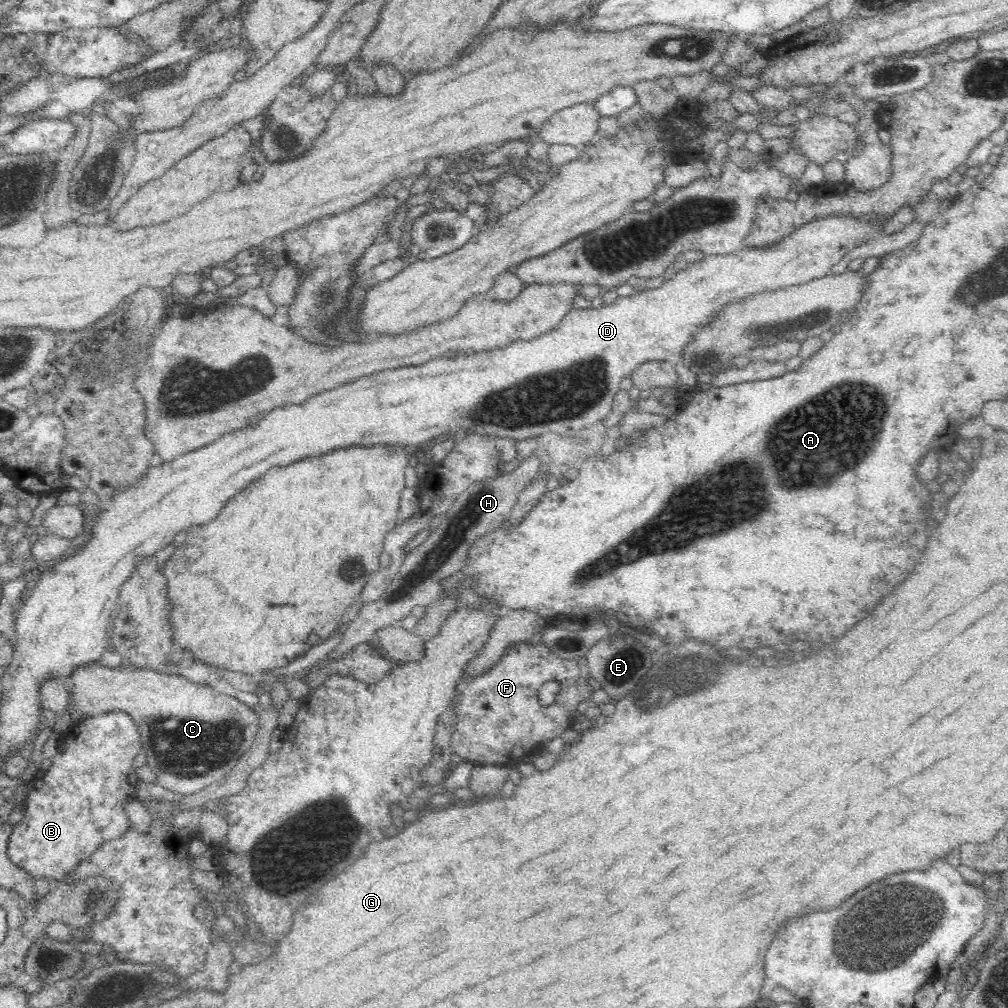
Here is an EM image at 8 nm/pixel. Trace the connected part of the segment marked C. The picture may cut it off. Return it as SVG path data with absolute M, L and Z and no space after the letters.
M100 661L80 666L69 676L73 682L73 694L68 708L72 717L90 717L108 711L124 711L135 720L141 734L146 765L157 776L156 783L170 792L189 795L210 784L218 783L236 766L237 760L254 744L259 733L259 716L256 709L241 703L237 697L226 694L222 688L212 689L208 684L199 685L170 672L151 669L127 670L123 665L108 668Z

